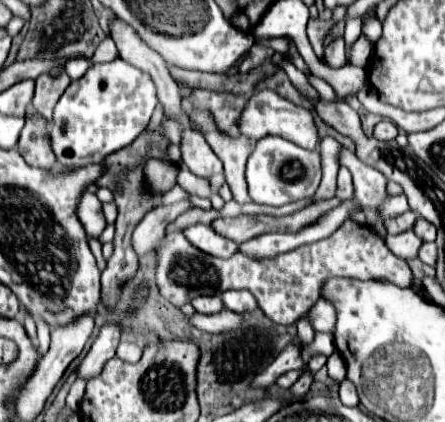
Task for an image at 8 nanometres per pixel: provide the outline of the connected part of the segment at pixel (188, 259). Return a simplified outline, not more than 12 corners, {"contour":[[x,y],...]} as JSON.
{"contour":[[369,225],[261,261],[217,259],[183,233],[157,249],[175,307],[249,289],[279,325],[299,321],[329,277],[413,285]]}

